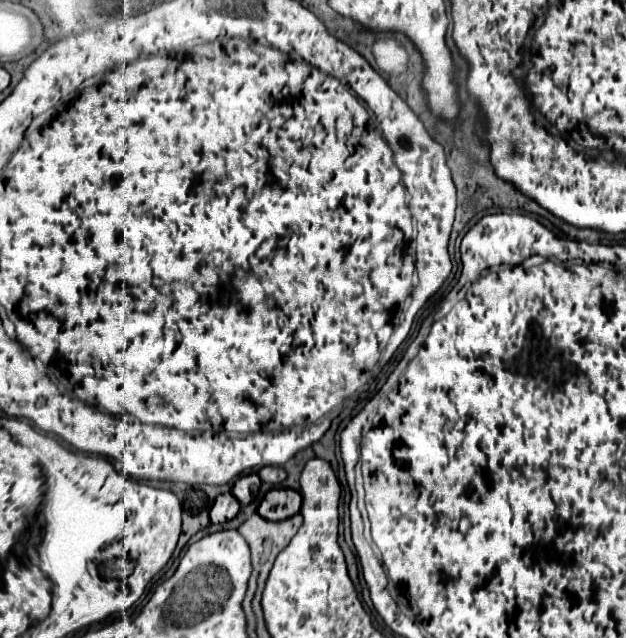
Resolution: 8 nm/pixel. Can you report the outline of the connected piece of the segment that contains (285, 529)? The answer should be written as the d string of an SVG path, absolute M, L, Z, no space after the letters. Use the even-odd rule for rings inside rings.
M258 513L250 515L242 525L240 525L240 535L248 539L248 545L254 553L254 561L262 563L261 571L257 580L257 590L252 600L252 609L254 612L254 601L258 595L258 605L261 607L262 593L265 587L266 579L274 564L274 557L290 543L290 539L296 535L298 527L302 525L302 515L288 517L284 521L266 521Z

